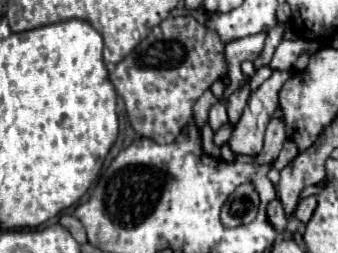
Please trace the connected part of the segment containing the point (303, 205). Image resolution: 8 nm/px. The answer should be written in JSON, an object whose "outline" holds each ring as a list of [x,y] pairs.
{"outline":[[[306,197],[306,199],[302,199],[298,203],[294,217],[300,219],[302,223],[308,223],[310,217],[312,217],[312,213],[314,213],[314,209],[316,209],[316,197]]]}

